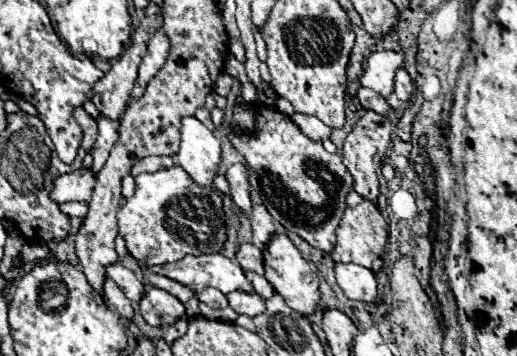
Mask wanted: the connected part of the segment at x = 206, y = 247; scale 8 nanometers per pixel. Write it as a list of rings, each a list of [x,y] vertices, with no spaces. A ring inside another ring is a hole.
[[[181,166],[135,178],[137,190],[117,212],[119,234],[127,242],[129,254],[143,266],[177,262],[187,254],[203,256],[221,252],[227,240],[223,198],[213,188],[199,186]]]

